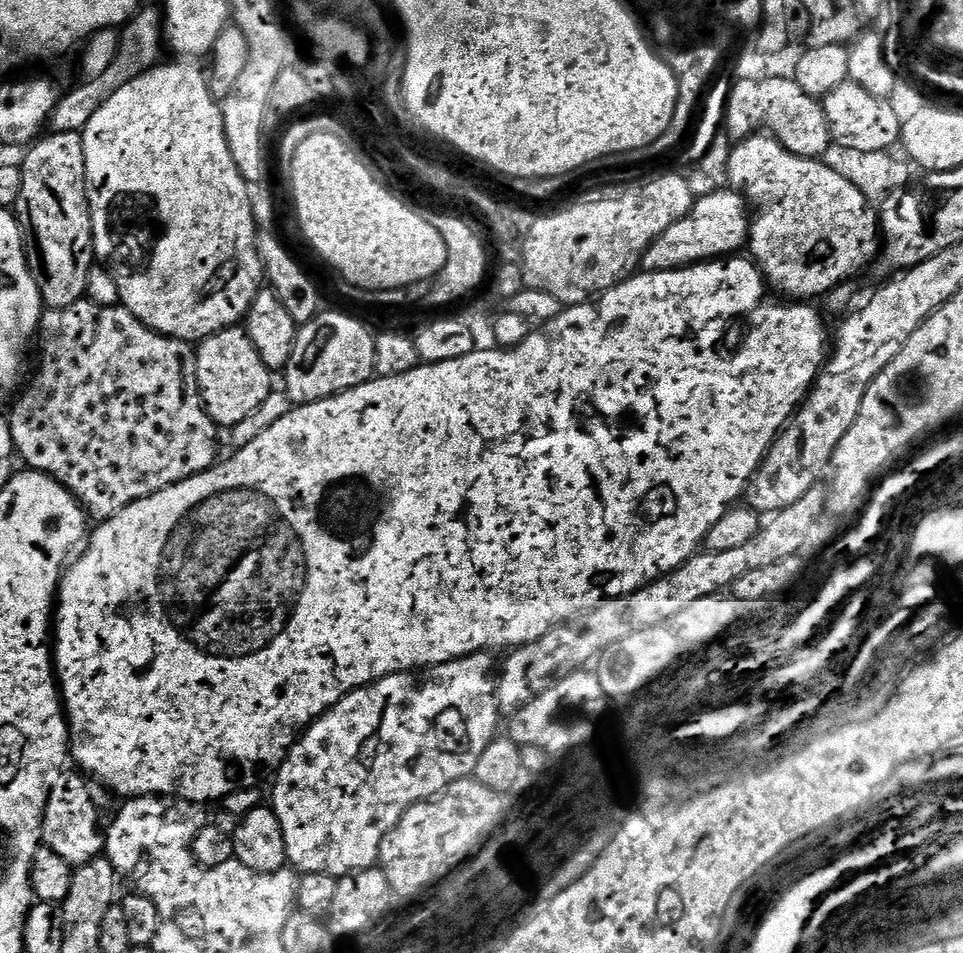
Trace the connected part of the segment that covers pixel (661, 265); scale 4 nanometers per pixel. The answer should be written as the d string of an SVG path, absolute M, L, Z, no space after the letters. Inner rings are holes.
M717 190L699 197L683 218L674 222L670 230L666 230L648 247L642 261L643 271L665 272L739 253L748 242L749 205L741 193L735 190L727 191Z

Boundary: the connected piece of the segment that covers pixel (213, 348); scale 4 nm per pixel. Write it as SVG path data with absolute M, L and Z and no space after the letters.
M243 327L224 328L199 341L196 348L196 381L200 387L200 401L204 404L208 417L221 429L230 430L235 424L242 422L242 418L254 414L254 410L258 410L258 406L262 406L262 402L266 402L266 398L274 391L272 380L273 373L268 371L266 362L258 358L258 350L254 350L254 342L250 342Z

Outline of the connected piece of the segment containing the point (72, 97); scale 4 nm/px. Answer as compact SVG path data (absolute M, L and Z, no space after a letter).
M141 7L128 23L123 25L118 32L116 57L113 58L109 68L97 77L85 79L81 88L72 88L61 95L58 106L52 111L50 128L52 132L78 132L83 133L84 128L94 118L94 114L107 100L126 82L138 78L144 72L149 72L156 67L160 56L160 44L162 48L162 12L159 7Z

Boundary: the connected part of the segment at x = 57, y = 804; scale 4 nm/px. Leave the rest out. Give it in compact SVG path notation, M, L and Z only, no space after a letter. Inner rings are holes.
M61 771L58 782L54 782L50 790L50 798L44 811L42 844L43 847L54 850L58 858L66 858L66 862L77 869L86 862L101 859L106 832L102 824L100 828L100 812L96 809L96 800L92 797L91 790L88 789L89 781L79 771L68 771Z

